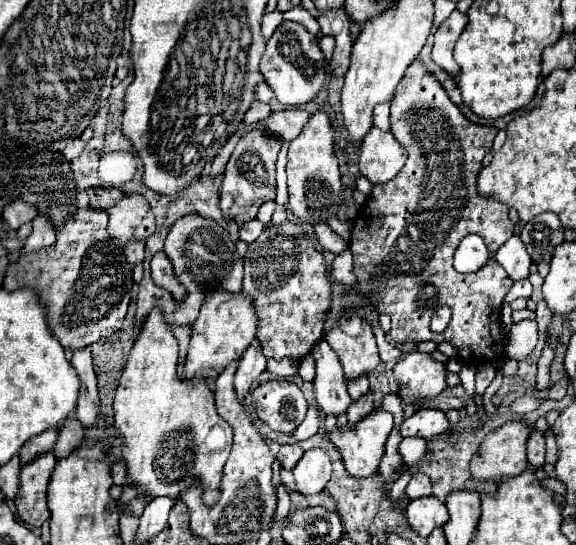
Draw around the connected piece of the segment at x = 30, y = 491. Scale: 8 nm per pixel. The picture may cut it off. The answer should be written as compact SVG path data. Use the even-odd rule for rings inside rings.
M52 452L38 456L20 470L20 492L16 496L18 516L30 526L42 526L50 518L48 482L54 472L56 458Z

